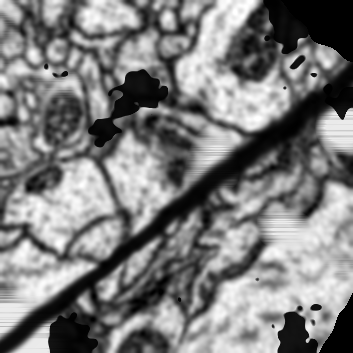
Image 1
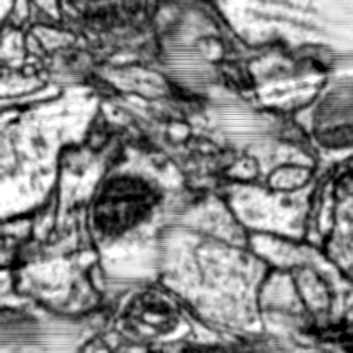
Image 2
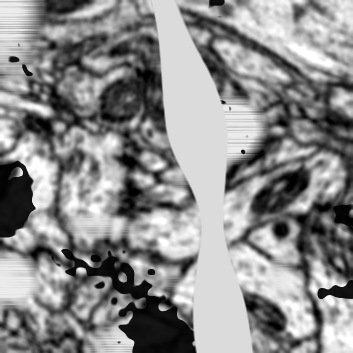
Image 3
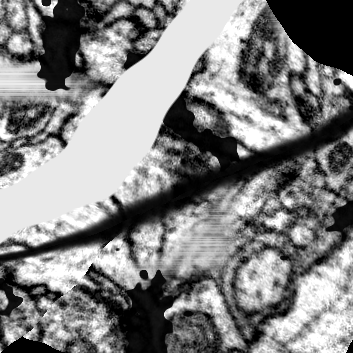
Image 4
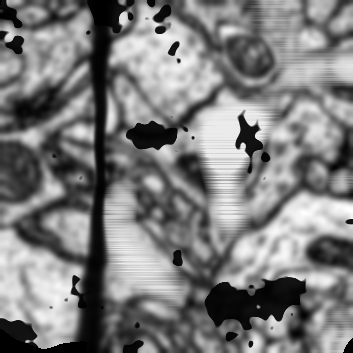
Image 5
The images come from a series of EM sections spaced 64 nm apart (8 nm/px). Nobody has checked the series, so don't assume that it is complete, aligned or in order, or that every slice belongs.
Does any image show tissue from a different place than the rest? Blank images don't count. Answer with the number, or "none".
none

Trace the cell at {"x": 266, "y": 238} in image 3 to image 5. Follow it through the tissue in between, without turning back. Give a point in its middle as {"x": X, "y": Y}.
{"x": 138, "y": 117}

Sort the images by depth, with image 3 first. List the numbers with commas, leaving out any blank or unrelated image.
3, 1, 4, 5, 2

